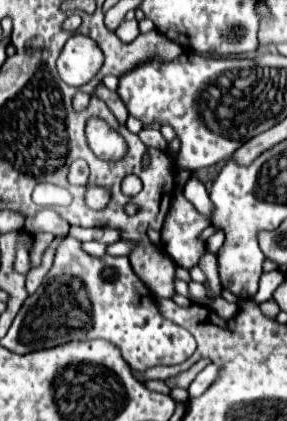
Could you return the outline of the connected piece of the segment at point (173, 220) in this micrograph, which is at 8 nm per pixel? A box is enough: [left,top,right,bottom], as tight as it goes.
[161,191,210,270]

